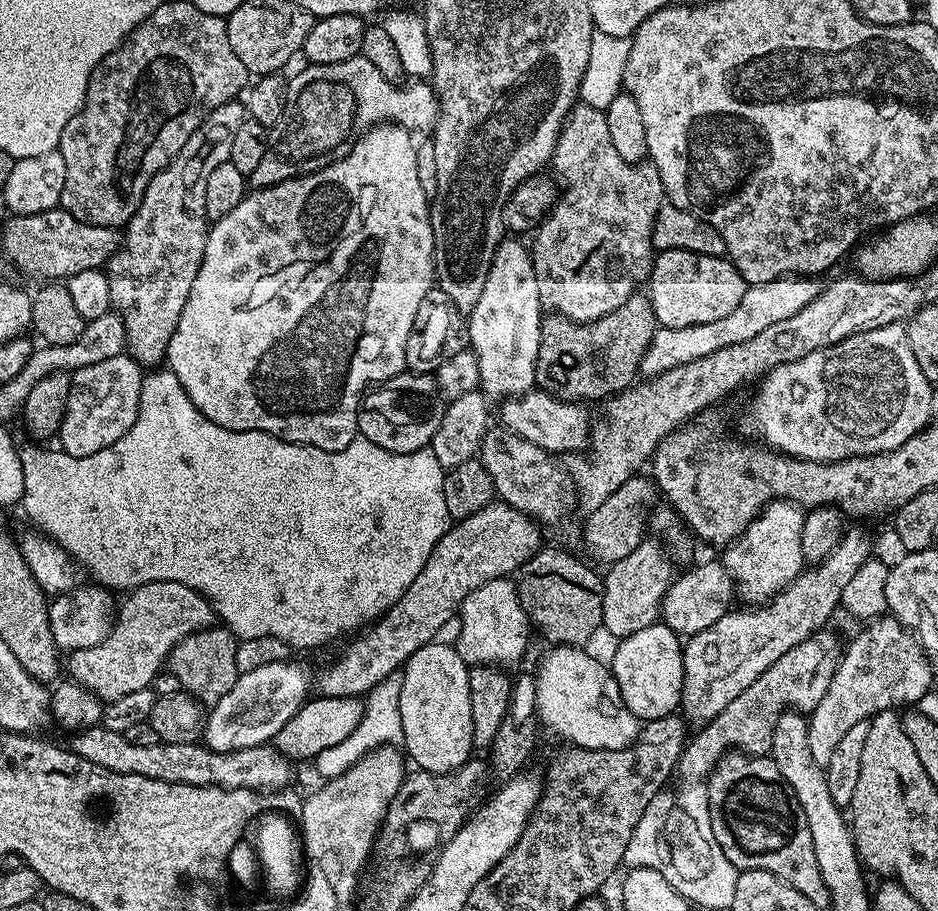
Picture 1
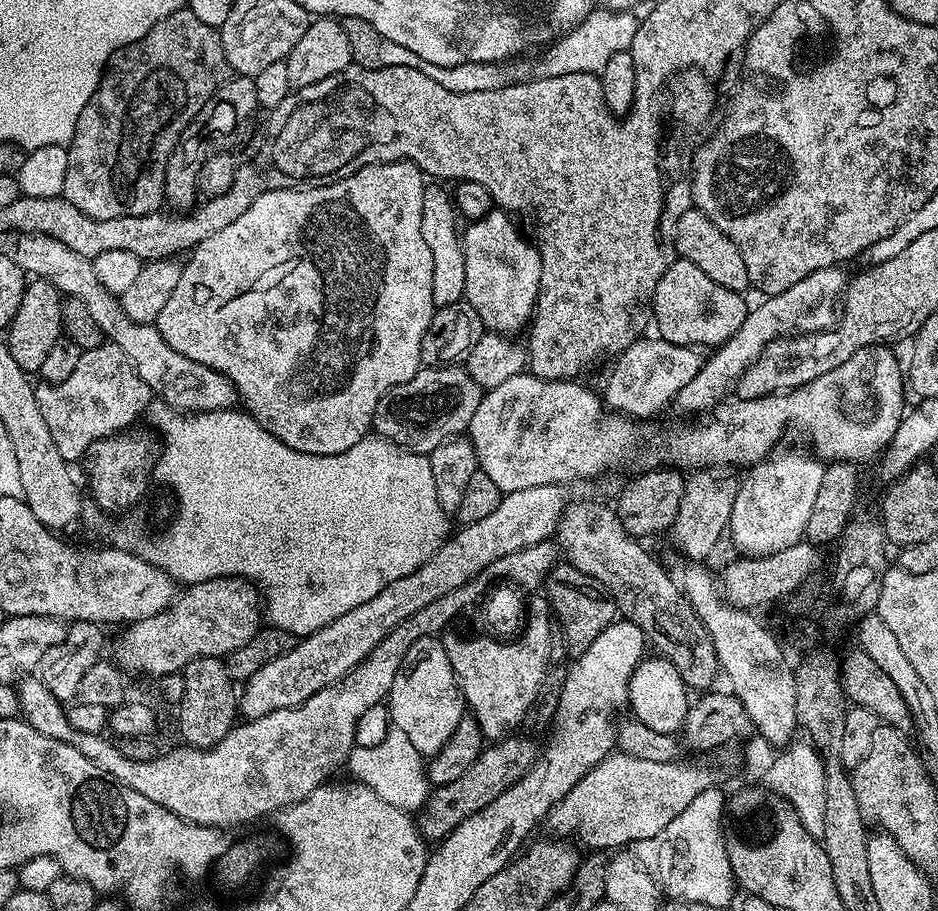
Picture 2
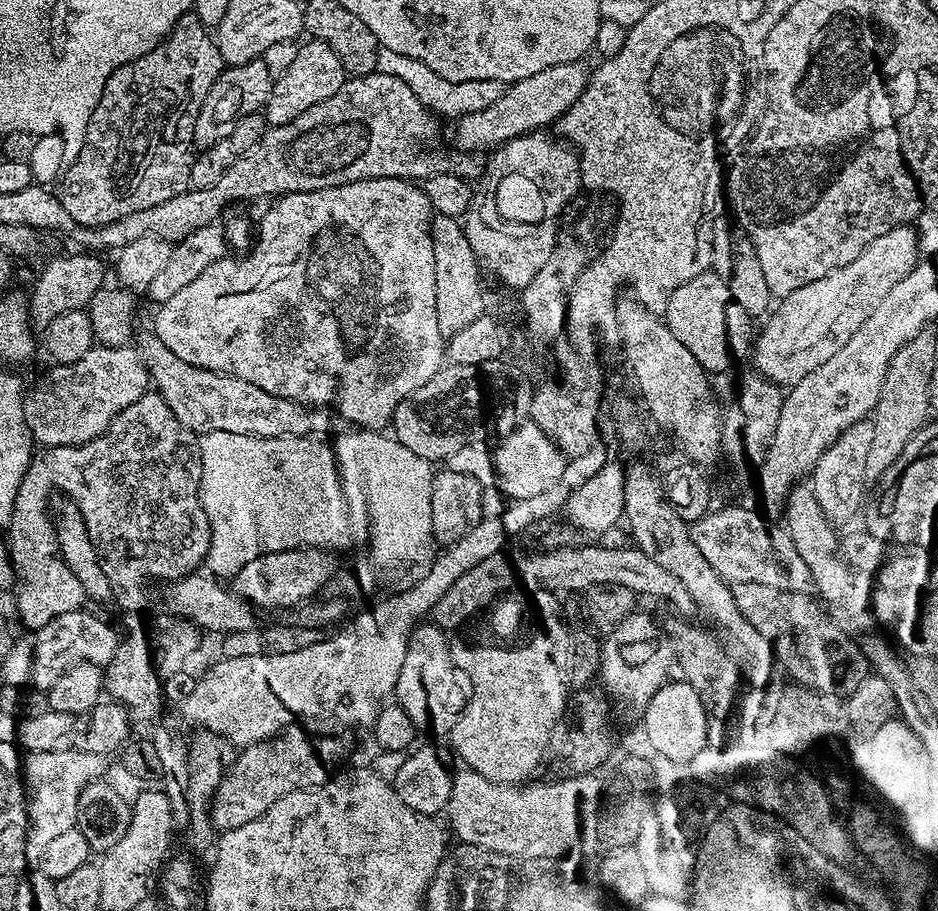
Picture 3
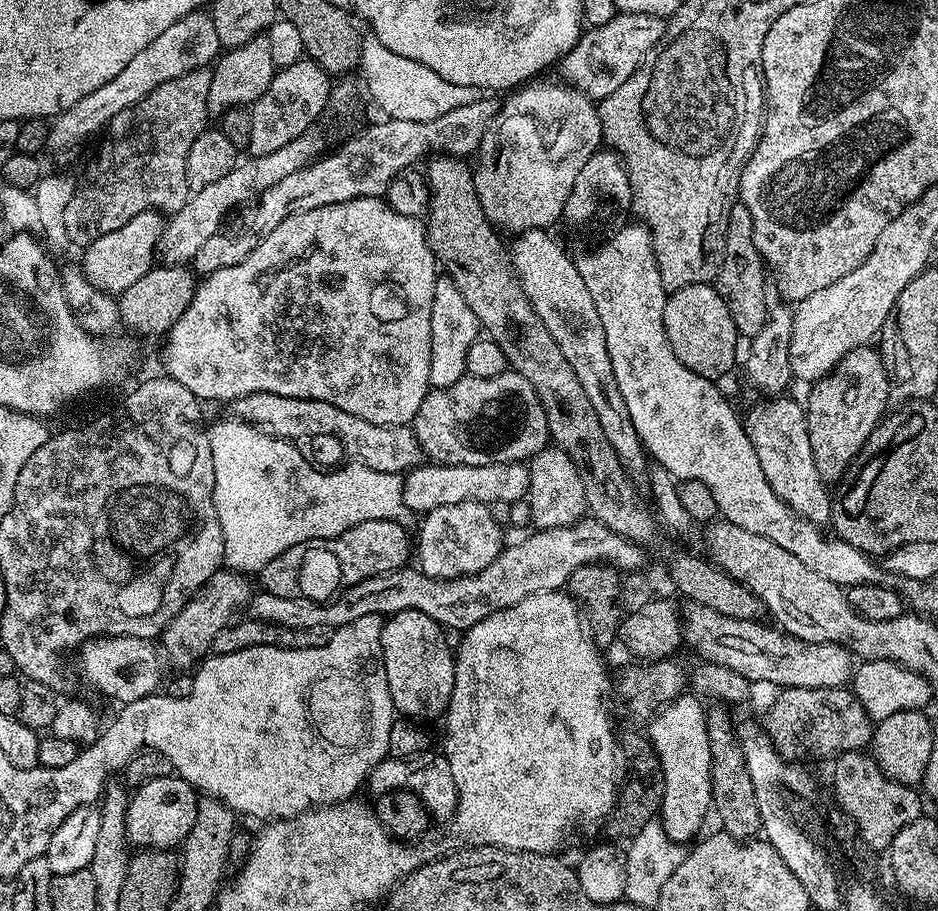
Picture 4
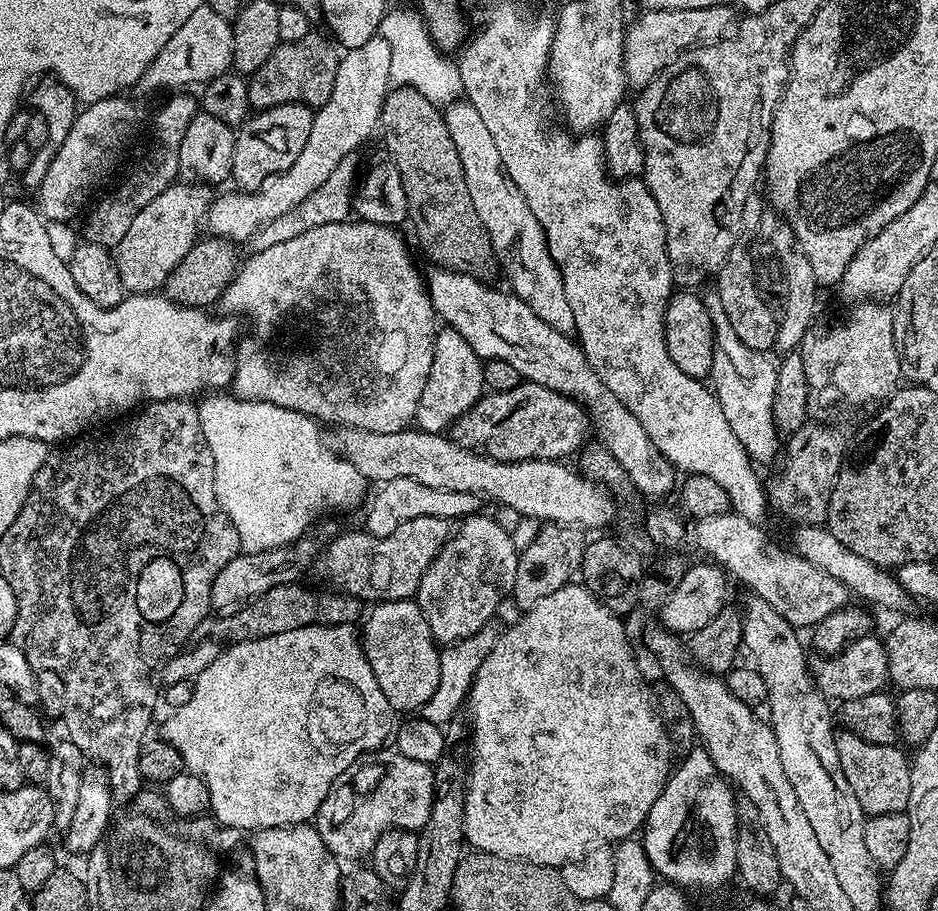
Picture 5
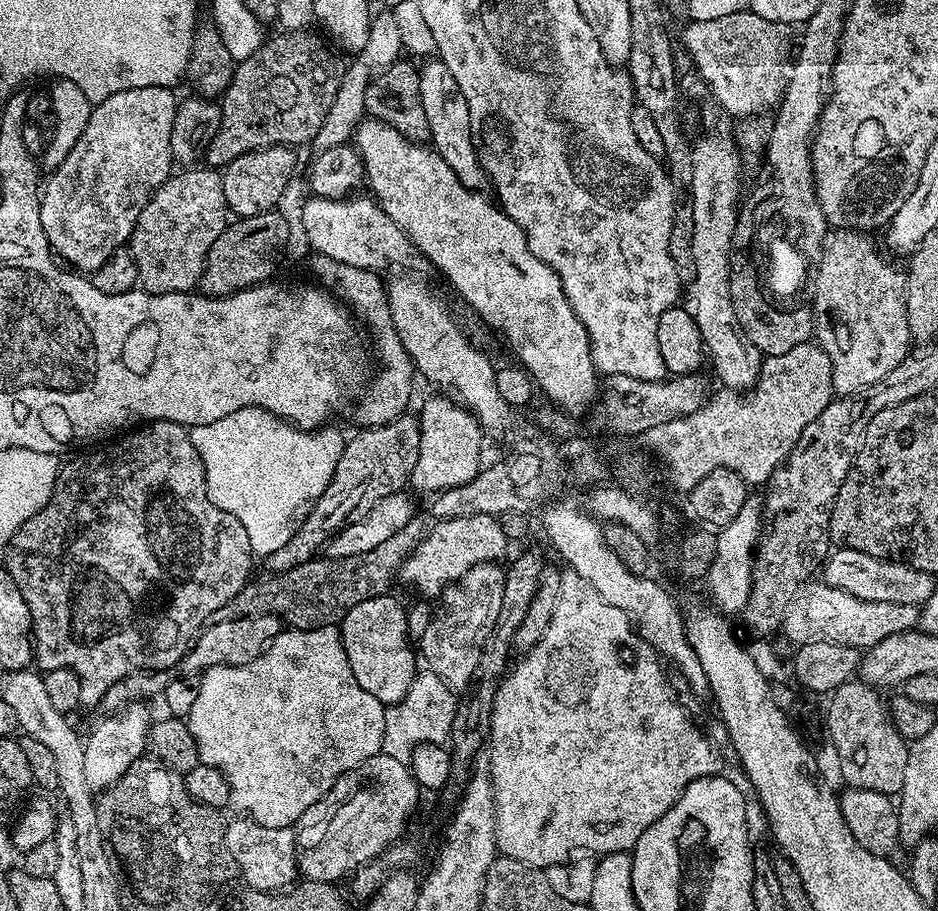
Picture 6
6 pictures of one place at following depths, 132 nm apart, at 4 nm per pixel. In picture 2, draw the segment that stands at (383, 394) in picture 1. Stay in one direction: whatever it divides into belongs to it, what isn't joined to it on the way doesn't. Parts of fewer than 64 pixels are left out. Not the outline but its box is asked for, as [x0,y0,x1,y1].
[372,366,482,454]

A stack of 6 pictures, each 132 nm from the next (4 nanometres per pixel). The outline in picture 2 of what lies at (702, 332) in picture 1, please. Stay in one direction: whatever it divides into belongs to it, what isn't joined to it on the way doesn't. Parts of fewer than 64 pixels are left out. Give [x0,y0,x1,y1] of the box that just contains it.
[602,336,705,420]

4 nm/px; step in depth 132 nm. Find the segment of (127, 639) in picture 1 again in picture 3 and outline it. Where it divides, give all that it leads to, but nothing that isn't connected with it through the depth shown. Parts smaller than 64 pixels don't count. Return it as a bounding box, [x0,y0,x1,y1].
[230,548,336,609]

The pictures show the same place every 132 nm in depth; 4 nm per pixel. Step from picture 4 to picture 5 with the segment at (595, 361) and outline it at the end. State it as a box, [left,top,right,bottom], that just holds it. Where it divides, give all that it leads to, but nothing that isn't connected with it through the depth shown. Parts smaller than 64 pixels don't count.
[443,98,575,333]

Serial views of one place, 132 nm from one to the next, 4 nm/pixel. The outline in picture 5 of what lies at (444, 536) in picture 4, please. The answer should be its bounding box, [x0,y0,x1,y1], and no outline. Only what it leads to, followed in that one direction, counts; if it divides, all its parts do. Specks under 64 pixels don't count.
[415,514,518,645]

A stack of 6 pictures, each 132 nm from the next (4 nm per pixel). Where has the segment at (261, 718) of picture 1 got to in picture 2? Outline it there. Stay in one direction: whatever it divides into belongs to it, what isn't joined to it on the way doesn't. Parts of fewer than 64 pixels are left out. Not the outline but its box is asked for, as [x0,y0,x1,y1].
[238,484,566,721]

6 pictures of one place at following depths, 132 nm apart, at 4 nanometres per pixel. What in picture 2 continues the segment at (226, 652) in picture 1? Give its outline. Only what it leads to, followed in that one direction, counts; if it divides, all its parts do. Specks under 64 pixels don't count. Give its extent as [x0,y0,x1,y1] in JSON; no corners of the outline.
[178,656,238,748]

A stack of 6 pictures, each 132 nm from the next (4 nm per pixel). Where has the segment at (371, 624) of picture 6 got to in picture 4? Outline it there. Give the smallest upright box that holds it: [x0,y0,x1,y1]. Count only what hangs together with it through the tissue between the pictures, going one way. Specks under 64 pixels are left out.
[380,610,456,722]

